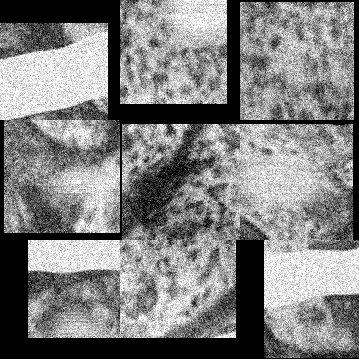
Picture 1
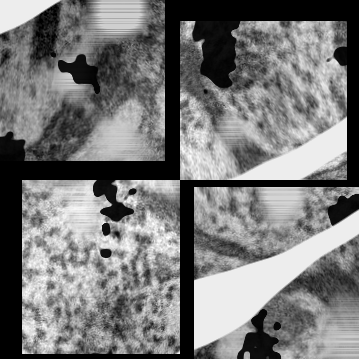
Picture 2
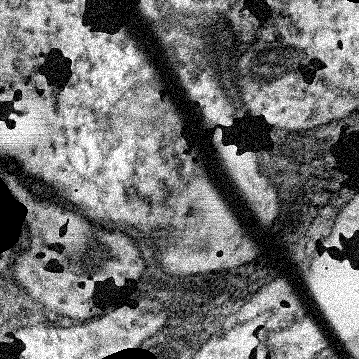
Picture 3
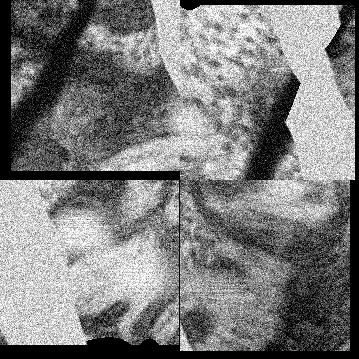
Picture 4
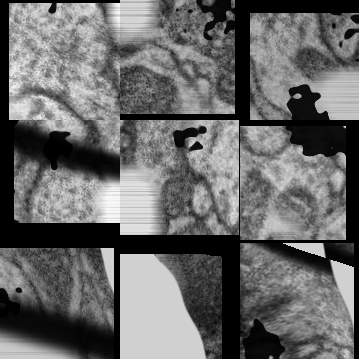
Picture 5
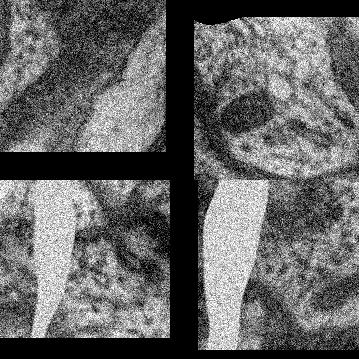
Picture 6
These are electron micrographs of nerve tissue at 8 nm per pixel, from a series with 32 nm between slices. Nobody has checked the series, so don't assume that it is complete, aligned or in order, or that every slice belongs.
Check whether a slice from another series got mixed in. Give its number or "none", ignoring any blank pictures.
5

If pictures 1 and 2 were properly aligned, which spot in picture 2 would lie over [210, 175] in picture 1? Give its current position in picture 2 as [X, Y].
[147, 220]

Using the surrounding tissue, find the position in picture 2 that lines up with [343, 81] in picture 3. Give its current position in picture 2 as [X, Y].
[320, 113]

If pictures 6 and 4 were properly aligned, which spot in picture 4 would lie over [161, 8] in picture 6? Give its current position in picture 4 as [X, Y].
[100, 165]

